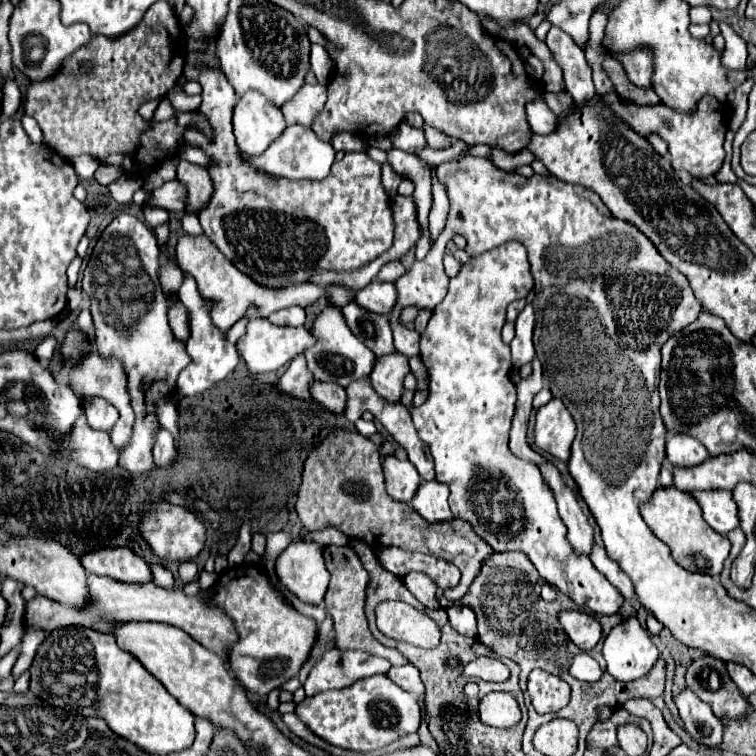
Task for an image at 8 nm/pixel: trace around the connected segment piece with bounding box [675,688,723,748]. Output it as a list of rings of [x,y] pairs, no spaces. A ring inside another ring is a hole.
[[[683,688],[681,694],[675,698],[675,704],[679,708],[679,716],[685,724],[685,730],[703,746],[719,746],[723,736],[723,724],[717,720],[717,716],[711,712],[709,704],[699,700],[693,690]]]

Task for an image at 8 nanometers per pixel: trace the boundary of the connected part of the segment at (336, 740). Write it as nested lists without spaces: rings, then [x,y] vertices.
[[[387,674],[361,680],[353,684],[353,688],[327,690],[309,696],[295,706],[295,714],[313,734],[325,742],[355,752],[379,750],[401,736],[417,732],[421,726],[419,702],[409,692],[399,688]]]

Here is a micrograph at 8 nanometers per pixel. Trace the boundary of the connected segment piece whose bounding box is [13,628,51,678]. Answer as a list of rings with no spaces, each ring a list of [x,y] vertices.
[[[35,628],[25,632],[25,636],[23,636],[23,640],[21,640],[21,656],[17,658],[17,662],[15,662],[15,666],[13,666],[13,676],[15,676],[15,678],[19,678],[21,672],[25,672],[25,670],[31,666],[31,662],[33,662],[33,658],[35,658],[35,652],[37,652],[37,648],[43,644],[43,640],[47,638],[47,634],[51,634],[51,632],[35,630]]]

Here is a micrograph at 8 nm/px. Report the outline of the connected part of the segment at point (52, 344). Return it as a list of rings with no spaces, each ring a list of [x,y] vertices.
[[[49,336],[38,345],[34,354],[38,359],[43,357],[43,359],[50,360],[53,357],[55,349],[57,349],[57,341],[55,337]]]

